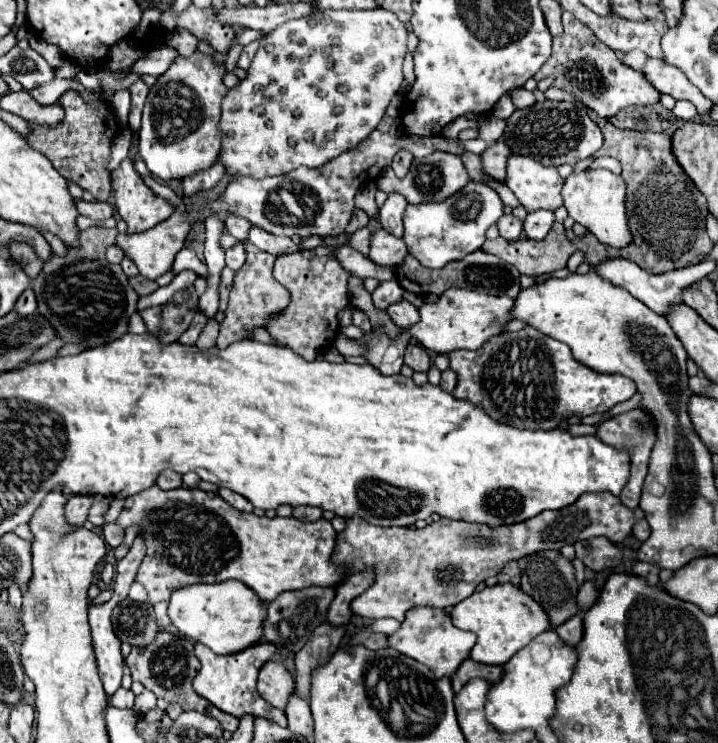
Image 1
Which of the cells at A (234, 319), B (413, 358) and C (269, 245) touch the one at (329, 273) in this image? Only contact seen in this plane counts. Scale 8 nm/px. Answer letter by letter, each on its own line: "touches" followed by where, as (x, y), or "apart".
A: touches (285, 288)
B: apart
C: touches (288, 252)

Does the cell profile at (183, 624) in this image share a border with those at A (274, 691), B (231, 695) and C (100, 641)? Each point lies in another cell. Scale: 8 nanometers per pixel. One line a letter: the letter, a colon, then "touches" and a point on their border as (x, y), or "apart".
A: apart
B: touches (227, 654)
C: apart

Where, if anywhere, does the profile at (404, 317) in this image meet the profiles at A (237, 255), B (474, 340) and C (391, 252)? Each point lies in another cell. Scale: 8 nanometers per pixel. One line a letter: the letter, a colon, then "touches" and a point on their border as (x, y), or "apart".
A: apart
B: touches (416, 322)
C: apart

